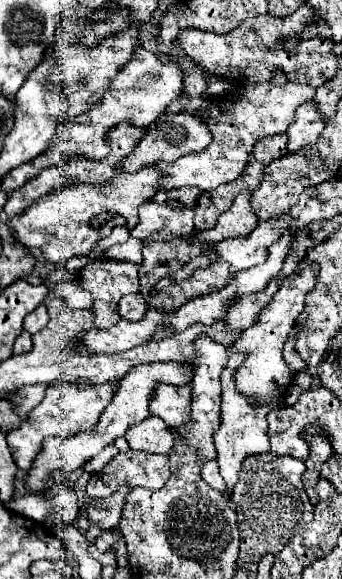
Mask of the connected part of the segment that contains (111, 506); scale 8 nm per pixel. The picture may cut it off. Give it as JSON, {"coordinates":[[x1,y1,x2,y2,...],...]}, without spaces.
{"coordinates":[[121,487,117,493,113,493,107,499,95,499,95,501,91,501,89,507,87,507,89,519,97,527,101,527,101,529,117,527,117,523,121,519,121,509,123,509,127,493,129,493,129,487]]}

